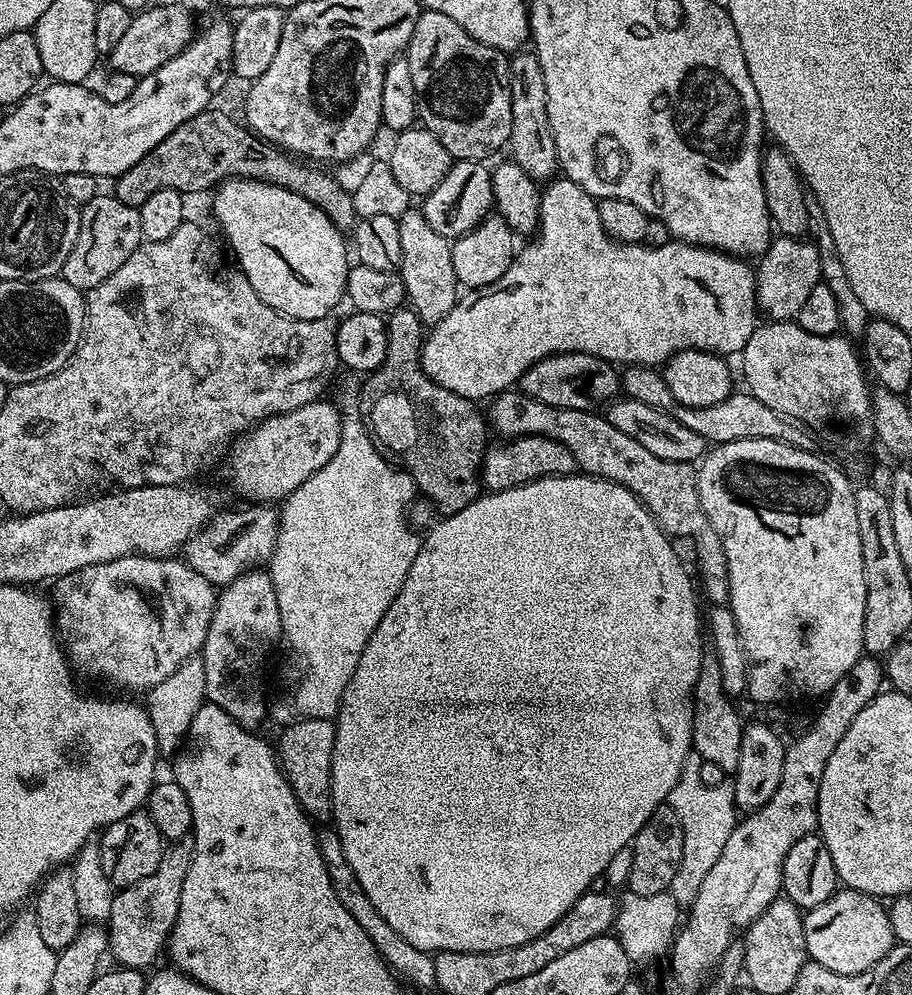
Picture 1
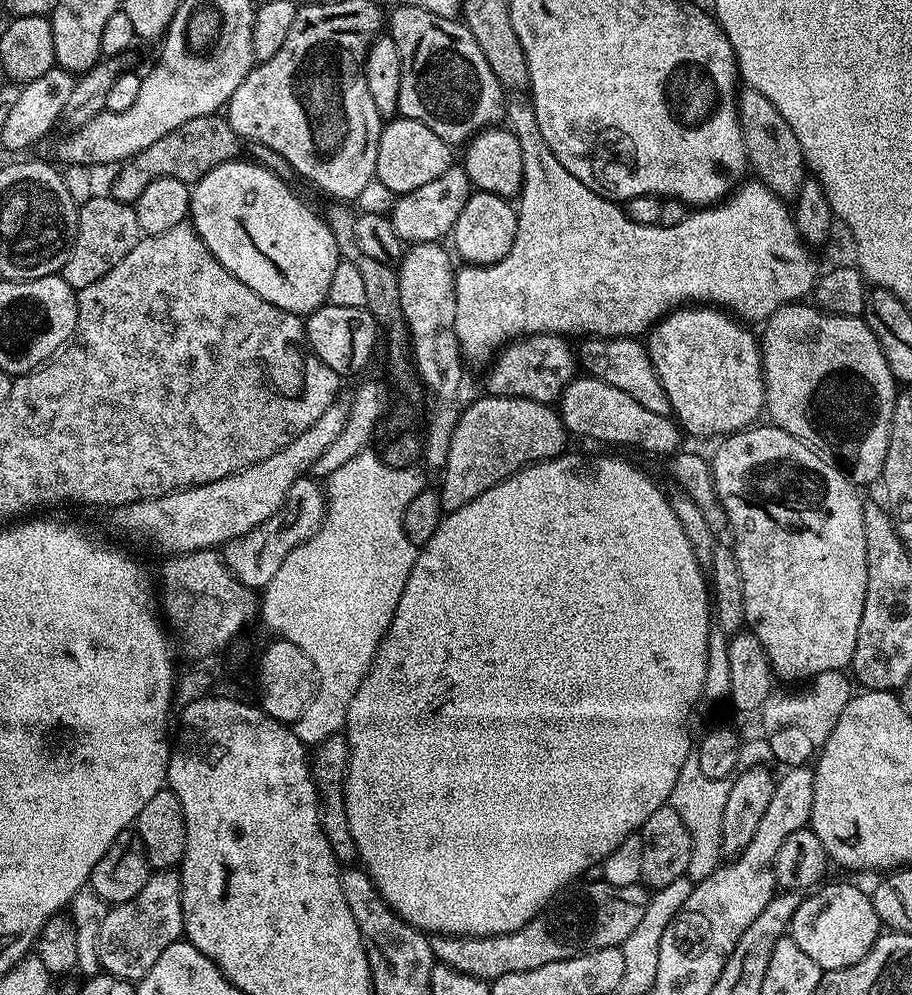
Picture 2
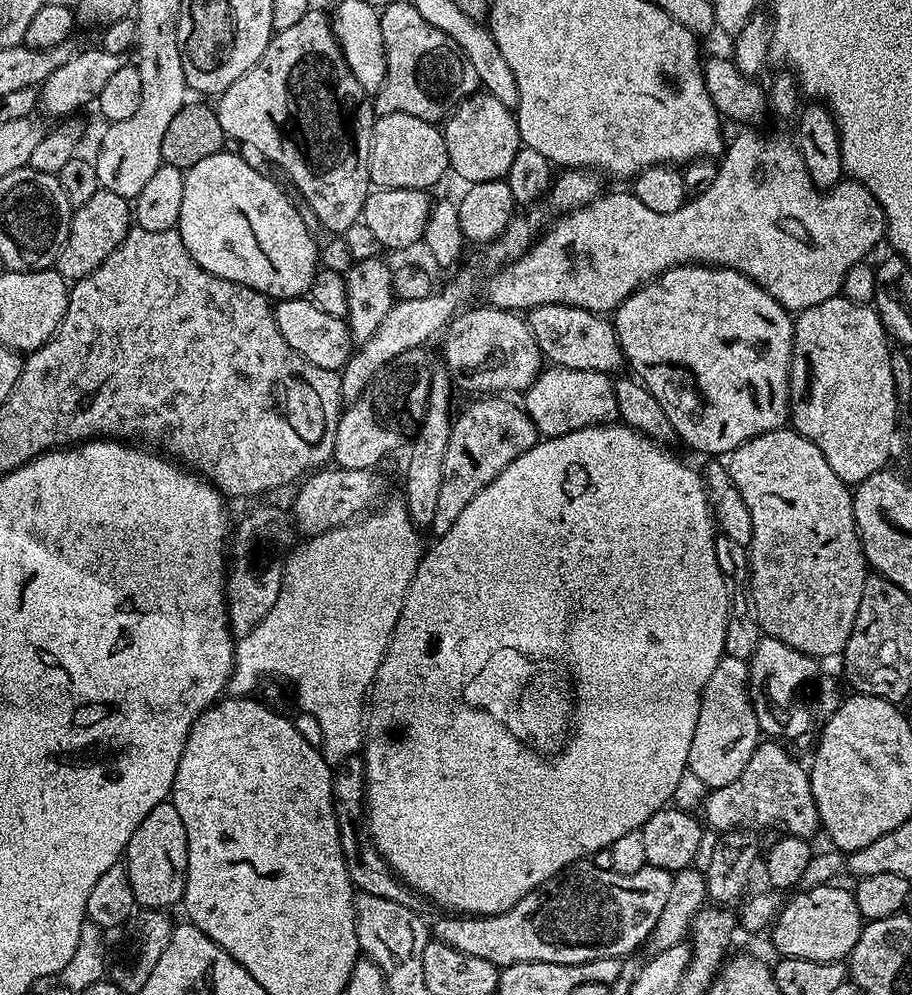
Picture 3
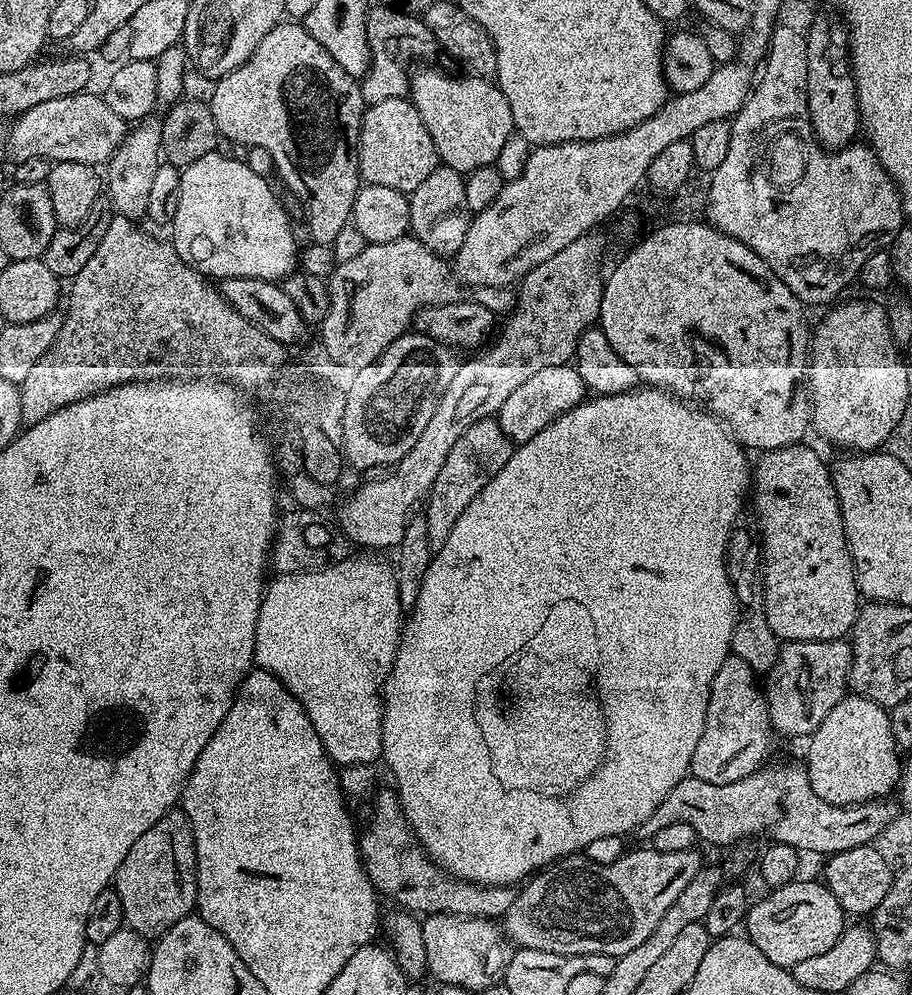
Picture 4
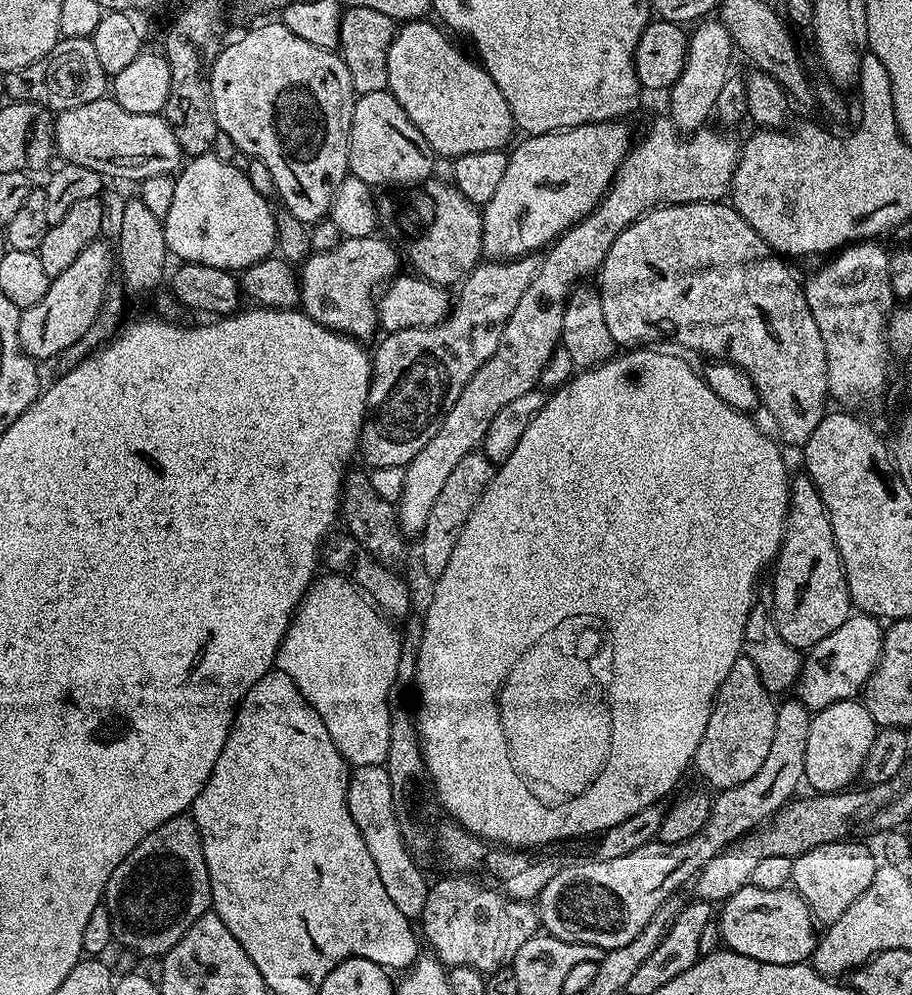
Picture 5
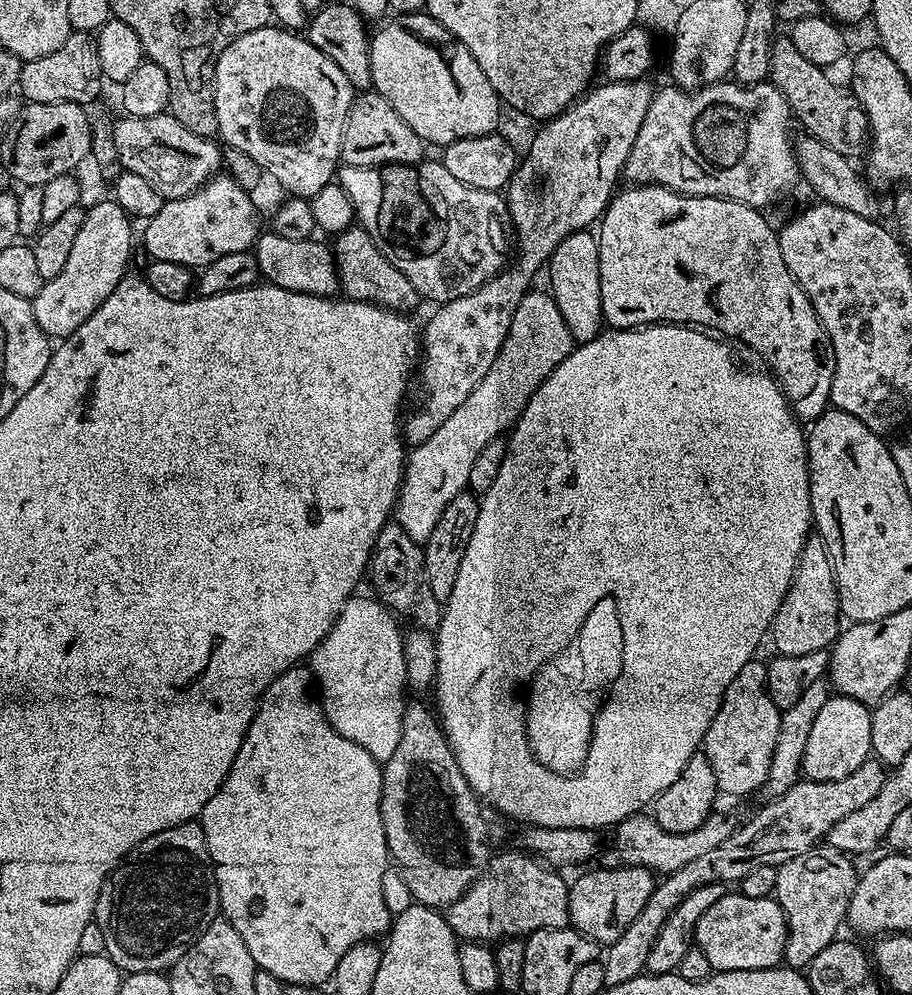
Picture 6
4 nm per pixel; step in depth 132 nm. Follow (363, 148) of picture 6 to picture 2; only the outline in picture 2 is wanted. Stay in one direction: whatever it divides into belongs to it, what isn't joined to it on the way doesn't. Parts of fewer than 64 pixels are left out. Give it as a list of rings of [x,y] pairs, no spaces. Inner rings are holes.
[[[392,118],[380,129],[380,141],[378,142],[378,154],[376,155],[375,179],[380,180],[393,194],[403,194],[418,190],[418,186],[426,186],[426,182],[434,182],[434,178],[442,178],[448,168],[453,167],[453,145],[447,144],[430,126],[422,126],[422,122]]]

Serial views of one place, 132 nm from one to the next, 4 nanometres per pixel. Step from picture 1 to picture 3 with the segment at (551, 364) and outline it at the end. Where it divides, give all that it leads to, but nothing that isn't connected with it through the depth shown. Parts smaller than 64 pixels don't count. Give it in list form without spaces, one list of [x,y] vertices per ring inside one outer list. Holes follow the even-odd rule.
[[[469,307],[452,317],[442,333],[444,364],[453,385],[472,394],[523,393],[545,367],[546,358],[534,342],[534,334],[523,315],[506,308]]]

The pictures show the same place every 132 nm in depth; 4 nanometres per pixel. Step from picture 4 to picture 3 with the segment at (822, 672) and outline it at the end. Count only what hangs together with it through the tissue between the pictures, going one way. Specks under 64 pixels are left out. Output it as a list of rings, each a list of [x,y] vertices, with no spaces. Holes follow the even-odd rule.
[[[761,635],[754,654],[748,660],[748,693],[758,718],[758,726],[765,737],[789,742],[804,735],[812,716],[804,704],[796,705],[796,695],[807,680],[815,681],[817,657],[807,656],[773,636]]]

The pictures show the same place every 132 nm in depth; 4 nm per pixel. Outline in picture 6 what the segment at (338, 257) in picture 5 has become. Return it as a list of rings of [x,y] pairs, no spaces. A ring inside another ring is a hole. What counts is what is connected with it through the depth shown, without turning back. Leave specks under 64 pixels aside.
[[[261,231],[254,245],[261,277],[282,290],[335,297],[340,287],[340,278],[336,275],[336,258],[333,249],[329,245],[327,248],[326,245],[319,244],[318,240],[313,238],[294,242],[291,238],[282,238],[274,231]]]

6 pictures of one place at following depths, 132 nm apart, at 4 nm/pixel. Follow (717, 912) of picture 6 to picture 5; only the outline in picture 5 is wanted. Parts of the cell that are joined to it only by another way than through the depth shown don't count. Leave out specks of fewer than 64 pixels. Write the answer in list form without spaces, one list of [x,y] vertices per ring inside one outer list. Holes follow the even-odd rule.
[[[749,883],[719,905],[718,923],[720,939],[727,951],[746,954],[746,958],[754,958],[758,962],[803,964],[816,949],[817,921],[807,902],[791,887],[762,890]]]

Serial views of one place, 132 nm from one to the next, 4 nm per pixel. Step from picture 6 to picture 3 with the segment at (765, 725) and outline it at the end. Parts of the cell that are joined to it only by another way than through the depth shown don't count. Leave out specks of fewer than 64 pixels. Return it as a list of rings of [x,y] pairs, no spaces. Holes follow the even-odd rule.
[[[724,655],[718,666],[714,666],[714,674],[710,674],[710,682],[706,682],[700,695],[698,726],[694,726],[694,739],[690,741],[688,771],[694,773],[695,777],[704,784],[705,789],[730,786],[730,782],[734,782],[734,778],[738,778],[742,770],[746,770],[746,762],[750,762],[754,750],[761,743],[762,733],[748,693],[748,661]]]

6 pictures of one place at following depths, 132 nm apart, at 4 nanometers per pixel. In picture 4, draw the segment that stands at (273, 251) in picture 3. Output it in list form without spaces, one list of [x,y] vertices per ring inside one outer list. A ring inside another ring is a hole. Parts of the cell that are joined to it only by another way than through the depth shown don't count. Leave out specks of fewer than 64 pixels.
[[[217,150],[198,158],[180,173],[182,194],[178,194],[178,214],[170,225],[170,243],[177,254],[194,270],[217,281],[234,278],[262,278],[273,282],[291,276],[298,264],[298,243],[292,233],[292,224],[284,213],[272,188],[251,168],[240,160],[231,160]]]

